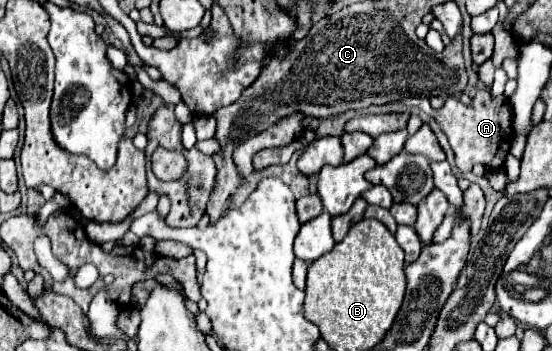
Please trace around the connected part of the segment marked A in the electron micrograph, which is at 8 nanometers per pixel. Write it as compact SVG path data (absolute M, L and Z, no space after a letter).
M481 89L481 91L477 91L477 95L475 95L475 99L473 99L473 103L471 105L463 105L459 99L455 99L455 97L449 97L447 101L445 101L445 105L443 105L443 112L435 111L433 107L430 105L430 101L427 99L429 103L425 103L425 101L421 101L421 111L425 111L427 115L431 115L431 117L435 117L437 119L437 123L443 127L443 133L447 135L447 139L449 139L449 143L451 143L451 149L455 151L455 161L457 161L457 167L461 169L461 171L471 171L473 169L473 165L477 165L477 163L483 163L485 167L489 167L489 169L501 169L503 167L503 161L505 161L505 155L509 153L509 147L511 147L511 141L513 141L513 131L511 131L511 107L507 105L507 99L505 97L491 97L489 95L489 89Z

